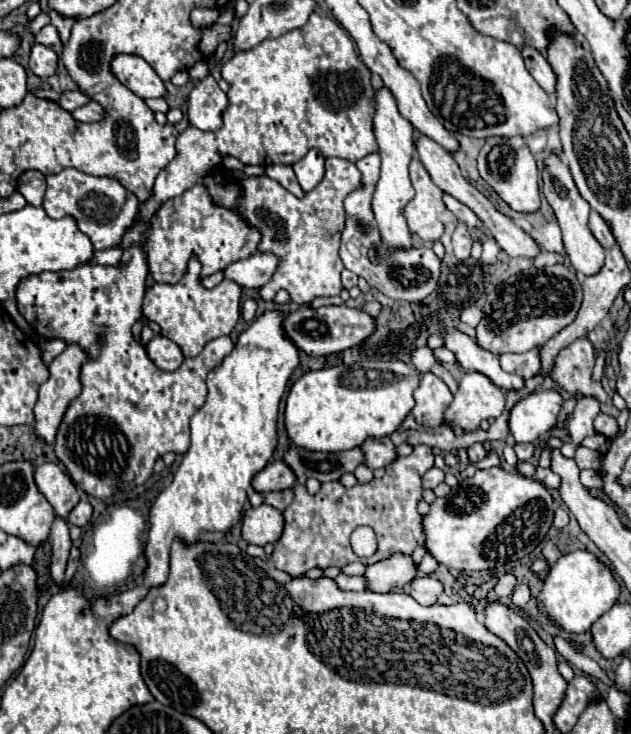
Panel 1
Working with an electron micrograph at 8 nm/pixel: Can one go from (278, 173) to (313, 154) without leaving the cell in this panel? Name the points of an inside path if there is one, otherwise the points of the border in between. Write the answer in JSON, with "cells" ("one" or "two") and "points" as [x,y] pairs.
{"cells":"two","points":[[292,166],[292,169],[294,170],[294,173],[297,177],[297,182],[300,184],[300,187],[302,188],[302,191],[304,191],[305,194]]}

